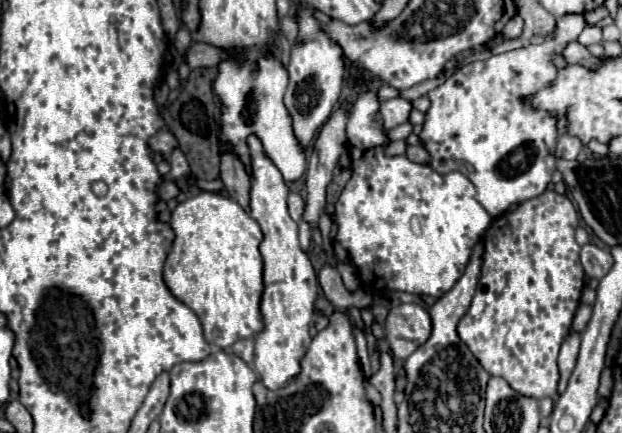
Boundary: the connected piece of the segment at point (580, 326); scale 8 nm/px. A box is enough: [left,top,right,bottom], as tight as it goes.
[573,304,591,332]

